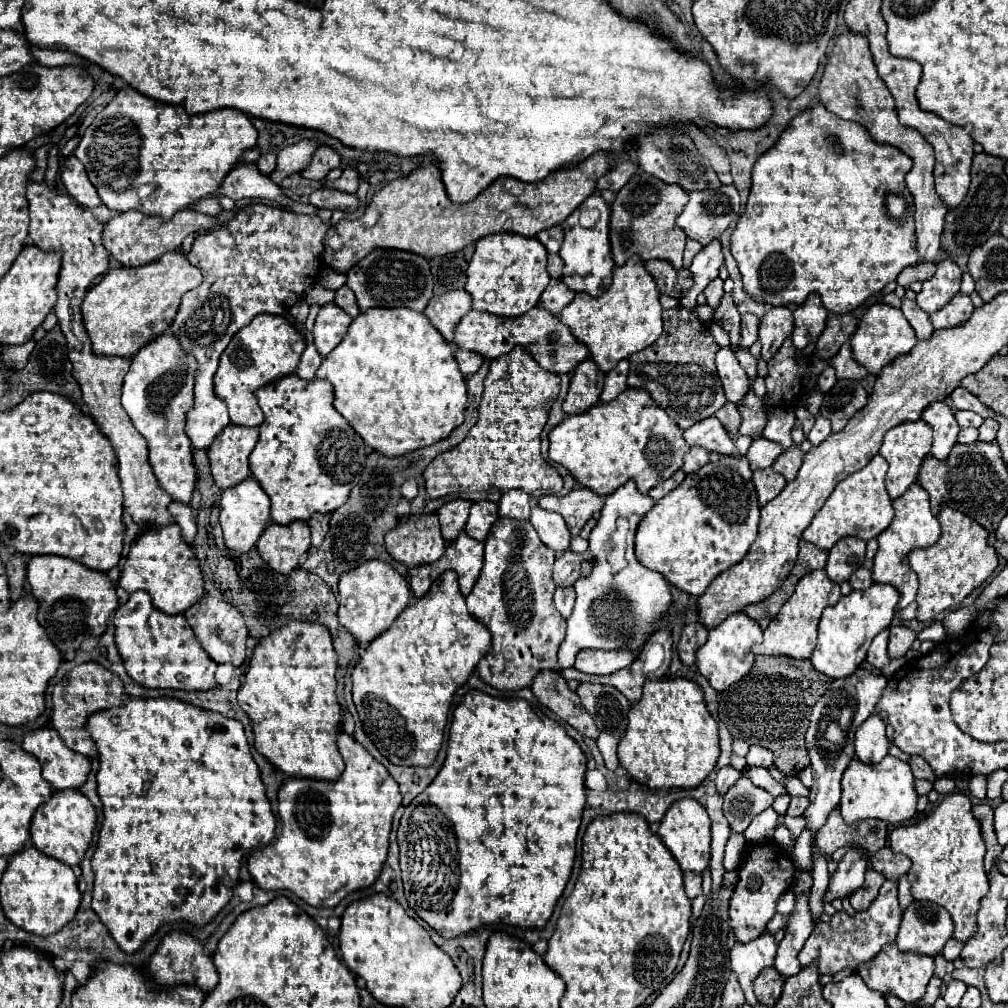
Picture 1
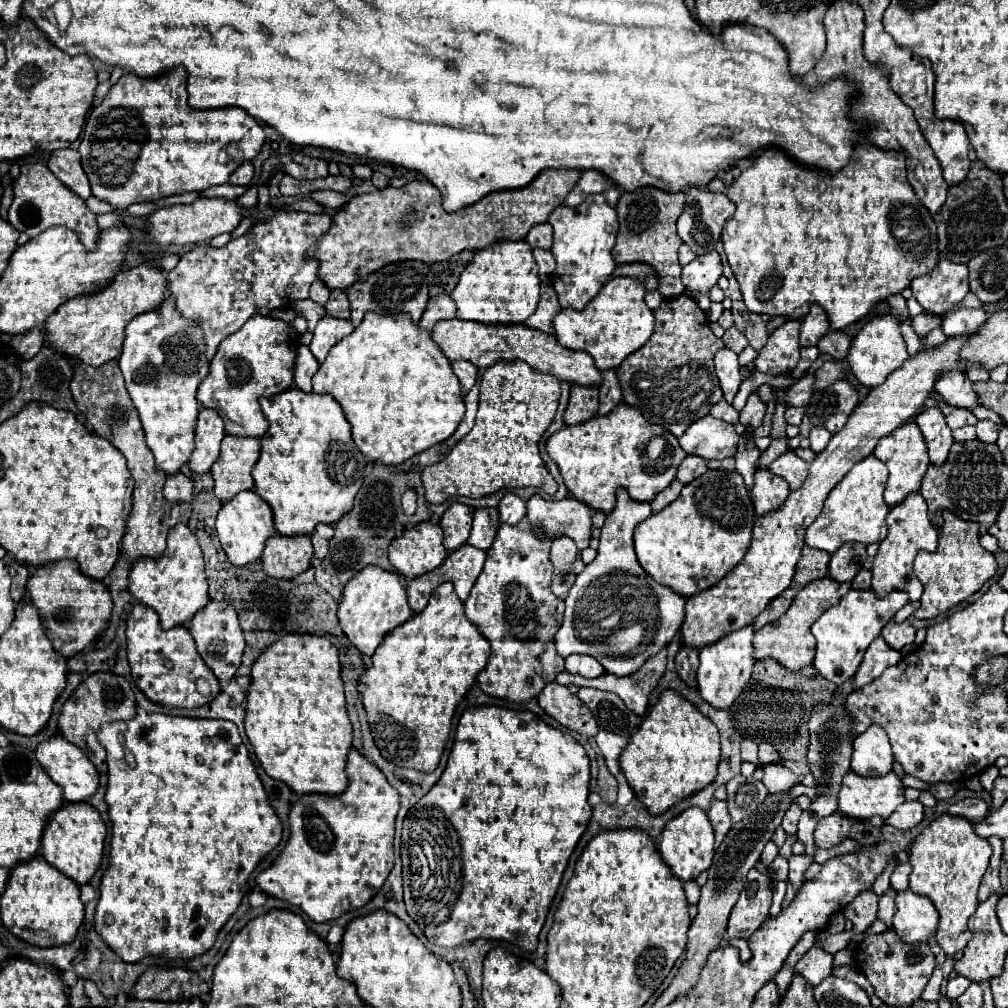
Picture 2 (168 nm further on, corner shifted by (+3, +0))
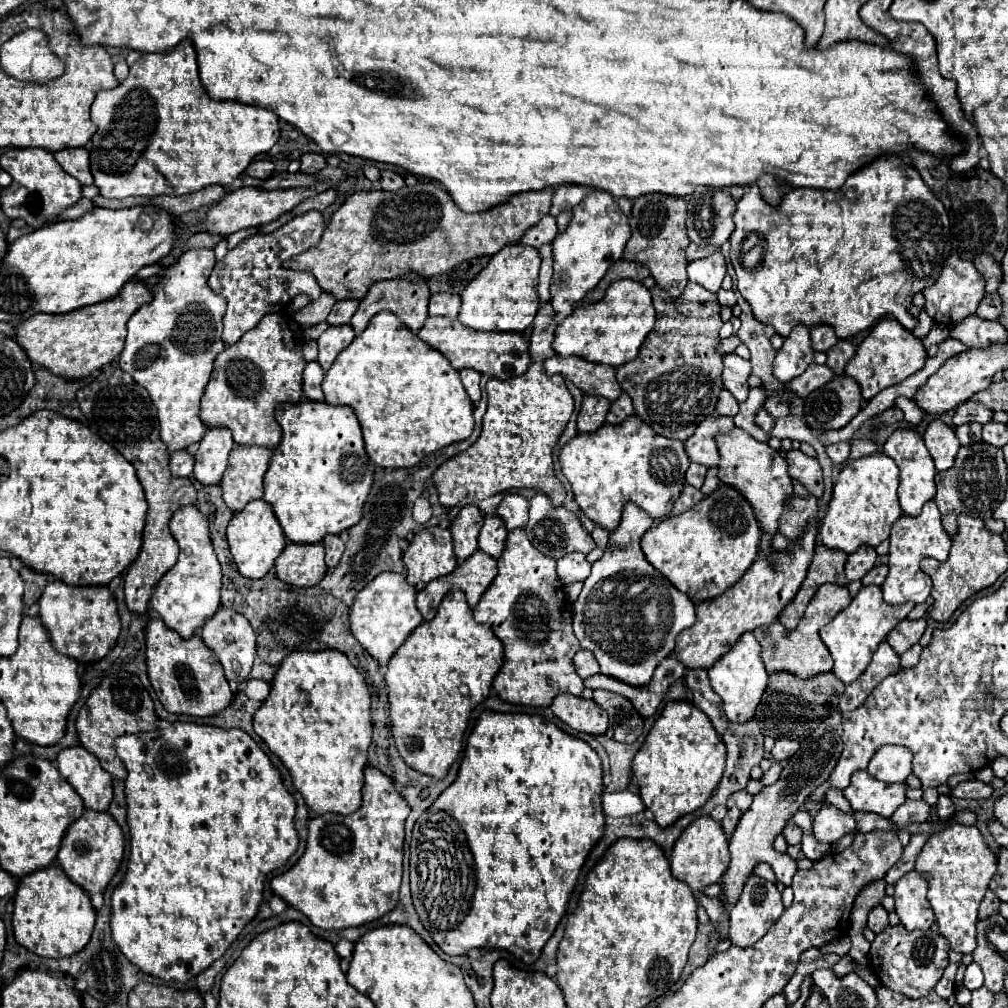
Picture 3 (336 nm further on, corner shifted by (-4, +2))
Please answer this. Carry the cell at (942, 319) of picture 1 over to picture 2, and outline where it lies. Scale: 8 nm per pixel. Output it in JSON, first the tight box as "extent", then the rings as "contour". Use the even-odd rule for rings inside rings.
{"extent":[941,307,987,335],"contour":[[[955,307],[947,315],[943,315],[941,329],[945,335],[965,335],[975,333],[977,327],[987,321],[987,313],[983,309],[967,309],[967,307]]]}

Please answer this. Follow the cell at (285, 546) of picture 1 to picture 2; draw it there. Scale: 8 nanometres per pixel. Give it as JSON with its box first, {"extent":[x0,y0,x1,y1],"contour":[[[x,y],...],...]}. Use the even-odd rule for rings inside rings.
{"extent":[261,535,313,579],"contour":[[[271,535],[267,539],[261,563],[269,577],[293,579],[311,565],[313,547],[309,535]]]}

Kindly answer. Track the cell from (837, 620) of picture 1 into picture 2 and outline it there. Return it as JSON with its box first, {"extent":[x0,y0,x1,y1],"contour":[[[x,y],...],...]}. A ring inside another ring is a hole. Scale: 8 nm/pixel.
{"extent":[811,589,909,685],"contour":[[[851,589],[837,605],[823,611],[821,617],[813,623],[811,631],[817,639],[817,653],[813,667],[831,683],[841,685],[847,679],[851,679],[857,673],[857,667],[869,647],[869,643],[881,635],[881,629],[887,625],[887,621],[893,619],[893,615],[907,605],[909,599],[905,591],[891,591],[885,597],[877,597],[875,591],[855,591]]]}

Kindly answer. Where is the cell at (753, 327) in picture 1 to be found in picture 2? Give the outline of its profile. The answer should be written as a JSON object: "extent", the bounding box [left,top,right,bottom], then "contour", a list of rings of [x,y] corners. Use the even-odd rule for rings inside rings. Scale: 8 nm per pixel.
{"extent":[723,327,749,353],"contour":[[[729,327],[729,329],[725,331],[723,343],[725,343],[727,349],[731,349],[731,351],[735,351],[735,353],[741,353],[741,351],[749,345],[747,339],[745,339],[745,335],[743,335],[741,331],[737,331],[735,327]]]}

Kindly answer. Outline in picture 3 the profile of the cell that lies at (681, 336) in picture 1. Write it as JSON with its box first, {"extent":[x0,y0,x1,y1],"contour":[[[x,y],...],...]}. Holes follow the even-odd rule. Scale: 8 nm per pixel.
{"extent":[616,283,722,441],"contour":[[[688,283],[678,299],[670,297],[660,287],[652,287],[650,295],[656,309],[654,329],[648,333],[646,341],[642,343],[638,357],[634,361],[616,367],[616,379],[622,385],[622,389],[632,397],[636,415],[646,425],[650,425],[662,437],[686,441],[694,433],[698,423],[714,413],[718,395],[722,391],[722,379],[720,379],[722,357],[718,355],[718,343],[720,343],[718,331],[722,327],[720,303],[716,293],[706,291],[698,283]]]}

